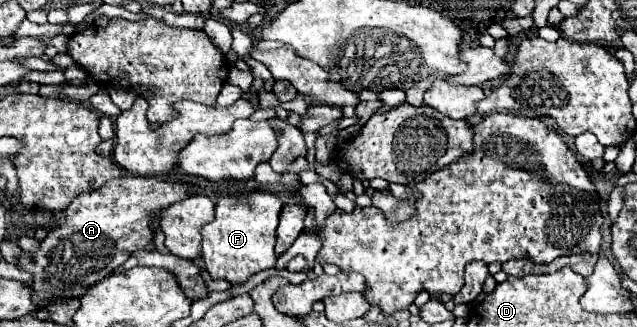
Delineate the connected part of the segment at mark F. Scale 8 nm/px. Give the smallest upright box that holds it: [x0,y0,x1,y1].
[202,191,282,285]

